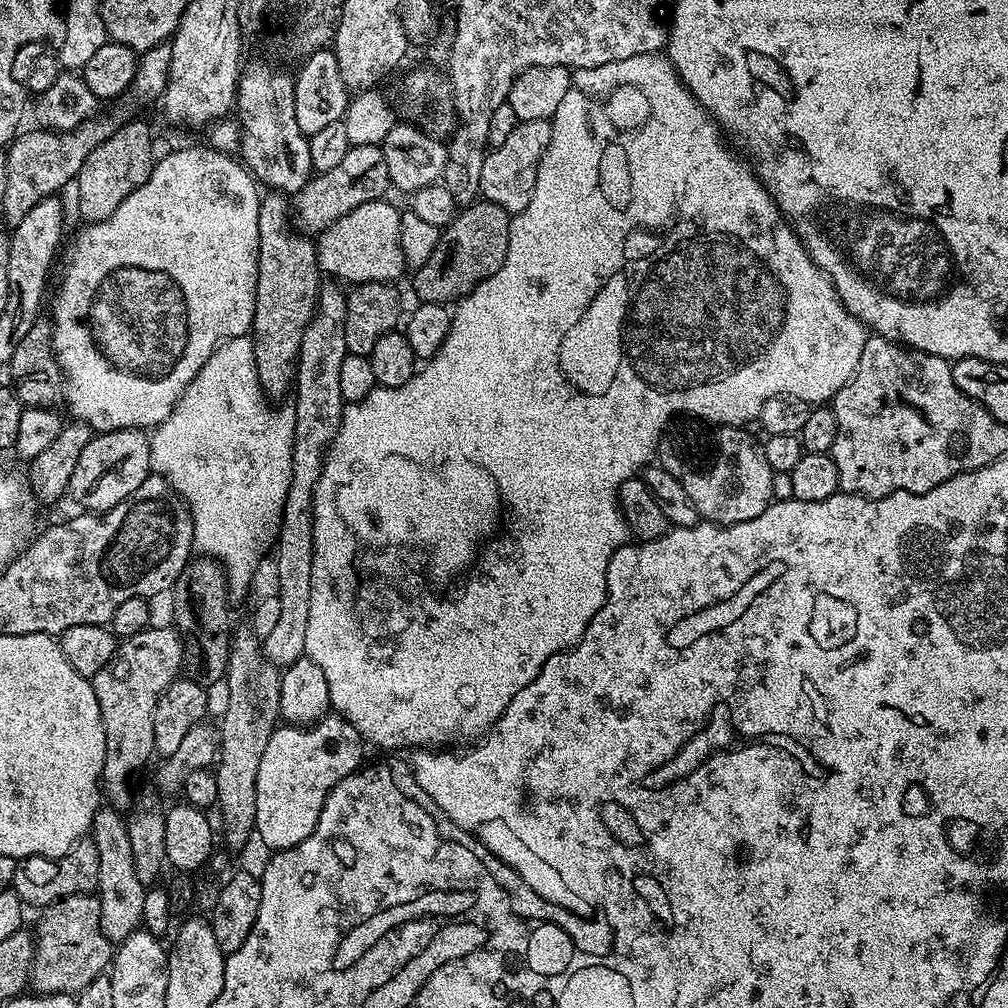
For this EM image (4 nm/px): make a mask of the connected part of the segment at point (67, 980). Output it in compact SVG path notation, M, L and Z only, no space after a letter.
M95 895L67 896L58 902L48 905L39 913L40 925L34 928L36 949L32 959L32 974L30 984L37 993L49 996L50 994L66 994L76 996L94 978L105 975L106 969L111 965L114 955L114 944L106 938L100 925L100 902Z

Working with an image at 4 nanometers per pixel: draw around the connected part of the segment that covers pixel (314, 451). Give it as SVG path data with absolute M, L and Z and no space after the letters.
M328 286L321 287L320 296L316 299L316 312L312 316L312 321L306 326L306 330L302 334L302 346L300 347L300 357L296 360L296 374L294 377L294 396L296 392L296 401L294 407L296 409L296 434L292 438L292 477L290 478L290 486L288 487L288 494L286 502L284 503L284 517L280 523L280 535L276 538L274 545L274 556L276 552L276 584L278 595L282 602L282 611L278 617L278 626L274 626L271 634L266 634L262 638L262 647L264 649L264 656L267 657L271 664L277 666L287 666L293 664L294 661L301 659L305 655L304 647L306 646L306 630L310 626L310 578L312 577L312 559L314 558L314 526L312 525L312 499L316 493L318 486L318 478L324 469L324 458L328 454L328 447L332 444L332 439L338 434L340 423L344 421L344 409L346 401L342 394L342 358L350 355L348 347L346 346L346 306L348 305L347 295L342 291L339 292L336 288L328 288Z

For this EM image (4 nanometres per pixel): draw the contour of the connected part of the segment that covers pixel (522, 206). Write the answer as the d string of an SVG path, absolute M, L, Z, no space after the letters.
M525 120L517 123L514 134L502 142L502 146L492 148L482 162L480 196L502 206L510 214L526 210L530 198L534 198L534 182L538 178L538 166L542 154L550 146L552 125L547 120Z

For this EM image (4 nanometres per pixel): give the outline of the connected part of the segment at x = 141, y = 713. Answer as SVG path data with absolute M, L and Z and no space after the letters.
M149 626L144 628L138 634L121 639L119 641L116 653L110 658L110 662L106 662L106 666L102 666L102 670L98 670L98 674L91 677L92 689L98 698L98 706L102 714L102 730L106 734L106 758L104 759L104 774L102 777L102 792L106 797L107 803L117 810L127 810L131 808L134 799L134 787L132 788L132 779L139 774L144 768L144 763L148 759L153 759L156 747L154 746L154 710L160 701L160 695L170 687L173 680L181 675L182 665L184 662L184 644L180 641L180 634L175 627L168 626L168 628L156 628L157 626Z

